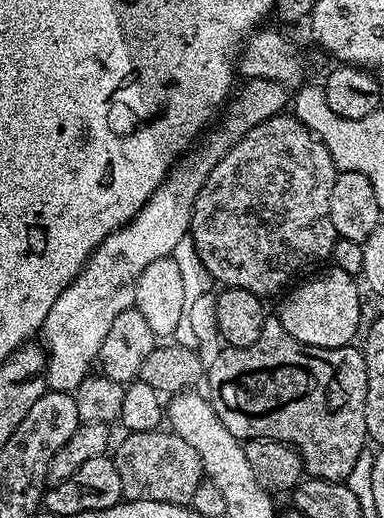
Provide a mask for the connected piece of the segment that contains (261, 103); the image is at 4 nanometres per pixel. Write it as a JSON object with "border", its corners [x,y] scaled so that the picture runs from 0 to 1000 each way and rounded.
{"border":[[[672,151],[651,153],[641,162],[648,164],[628,180],[620,176],[604,187],[591,208],[596,226],[578,236],[576,249],[536,278],[516,276],[508,290],[484,293],[453,315],[430,338],[430,349],[359,405],[352,421],[292,448],[232,492],[221,517],[180,546],[174,560],[143,575],[143,591],[133,591],[112,627],[112,664],[122,674],[112,732],[135,755],[188,761],[206,737],[234,724],[240,710],[232,708],[245,708],[268,653],[279,653],[279,637],[289,637],[289,622],[299,622],[320,598],[349,593],[362,529],[372,529],[393,506],[448,496],[456,475],[492,454],[508,382],[539,336],[560,328],[599,286],[656,247],[745,214],[758,193],[758,178],[745,164]]]}

